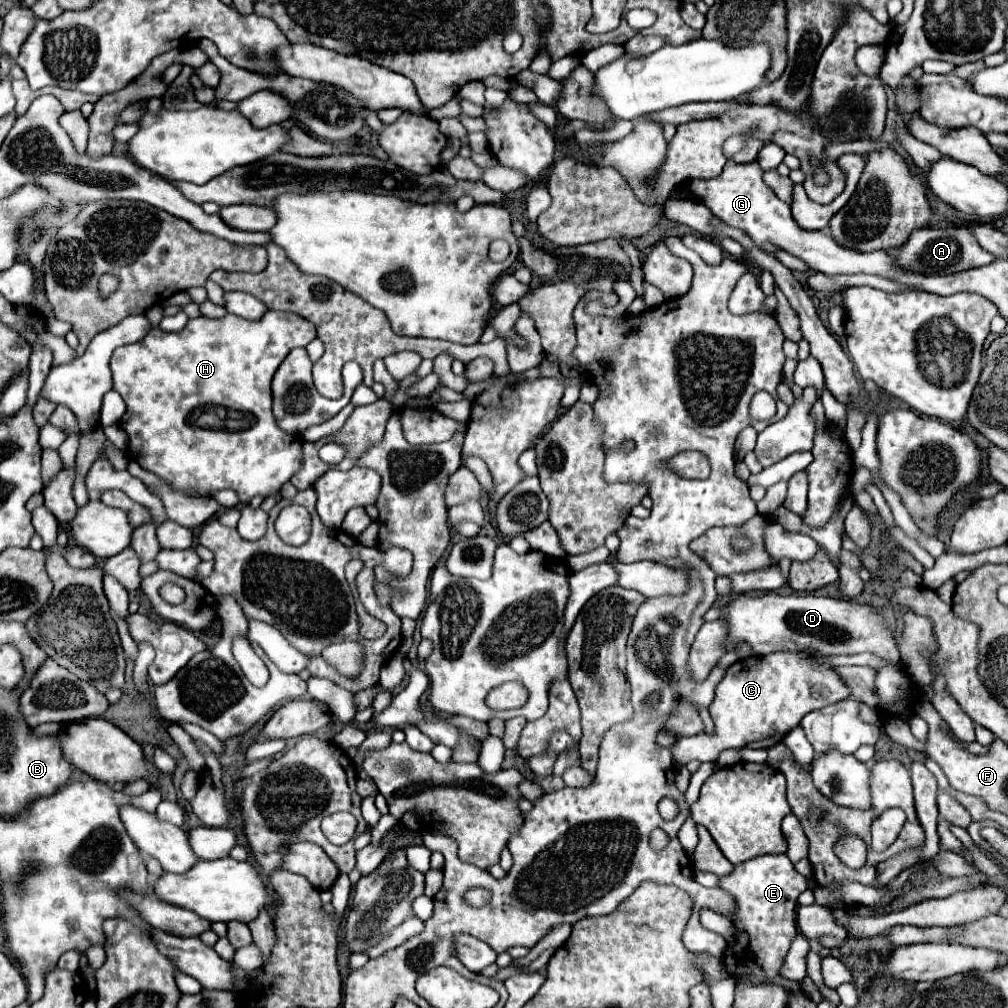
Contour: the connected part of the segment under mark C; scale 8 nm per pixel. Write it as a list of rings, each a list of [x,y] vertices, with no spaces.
[[[771,653],[765,657],[749,657],[747,661],[737,661],[719,681],[715,689],[715,701],[709,707],[715,723],[715,735],[683,737],[675,747],[671,747],[673,759],[675,763],[685,765],[691,759],[715,761],[725,749],[767,749],[769,745],[749,743],[771,739],[775,745],[795,725],[799,725],[807,713],[843,701],[847,697],[847,687],[843,681],[839,681],[839,677],[835,677],[835,671],[825,663],[817,663],[807,653]]]

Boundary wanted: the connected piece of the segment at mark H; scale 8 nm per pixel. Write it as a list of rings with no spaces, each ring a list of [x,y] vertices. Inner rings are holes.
[[[154,306],[147,311],[152,328],[141,341],[119,347],[111,357],[113,389],[121,393],[127,405],[121,425],[133,447],[133,451],[129,451],[131,459],[189,495],[211,497],[215,491],[229,487],[239,495],[243,505],[249,505],[249,501],[257,495],[263,499],[279,495],[281,487],[301,469],[303,437],[279,429],[271,411],[271,379],[291,349],[305,347],[315,339],[315,327],[295,313],[267,311],[259,321],[247,321],[231,313],[221,319],[197,317],[189,319],[185,329],[179,333],[165,333],[158,327],[163,308]],[[207,405],[241,411],[239,429],[195,427],[195,419],[191,419],[191,415],[197,407]]]

